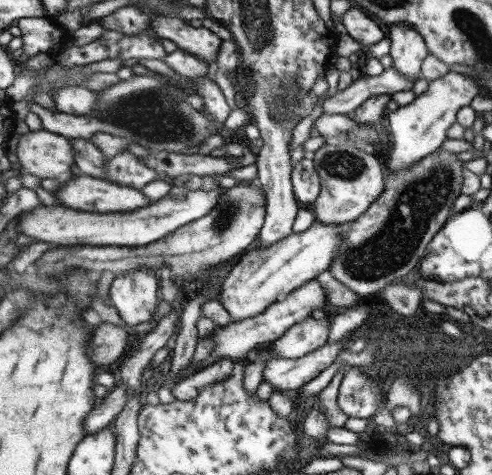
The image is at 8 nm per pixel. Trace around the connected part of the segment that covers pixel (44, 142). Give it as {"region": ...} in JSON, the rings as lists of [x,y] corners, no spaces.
{"region":[[[43,129],[20,135],[16,154],[16,165],[40,179],[60,179],[75,165],[70,138]]]}

